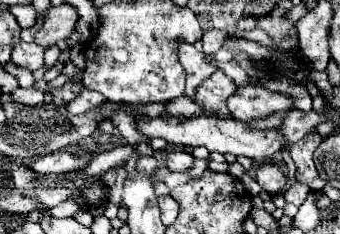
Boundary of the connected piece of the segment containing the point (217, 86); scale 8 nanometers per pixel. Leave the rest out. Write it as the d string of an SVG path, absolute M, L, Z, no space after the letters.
M218 69L214 75L210 75L210 79L200 83L200 87L196 89L194 101L200 105L202 111L220 115L222 119L230 119L226 101L230 95L234 95L234 91L236 91L234 81L230 81L230 77L226 77L224 71Z

